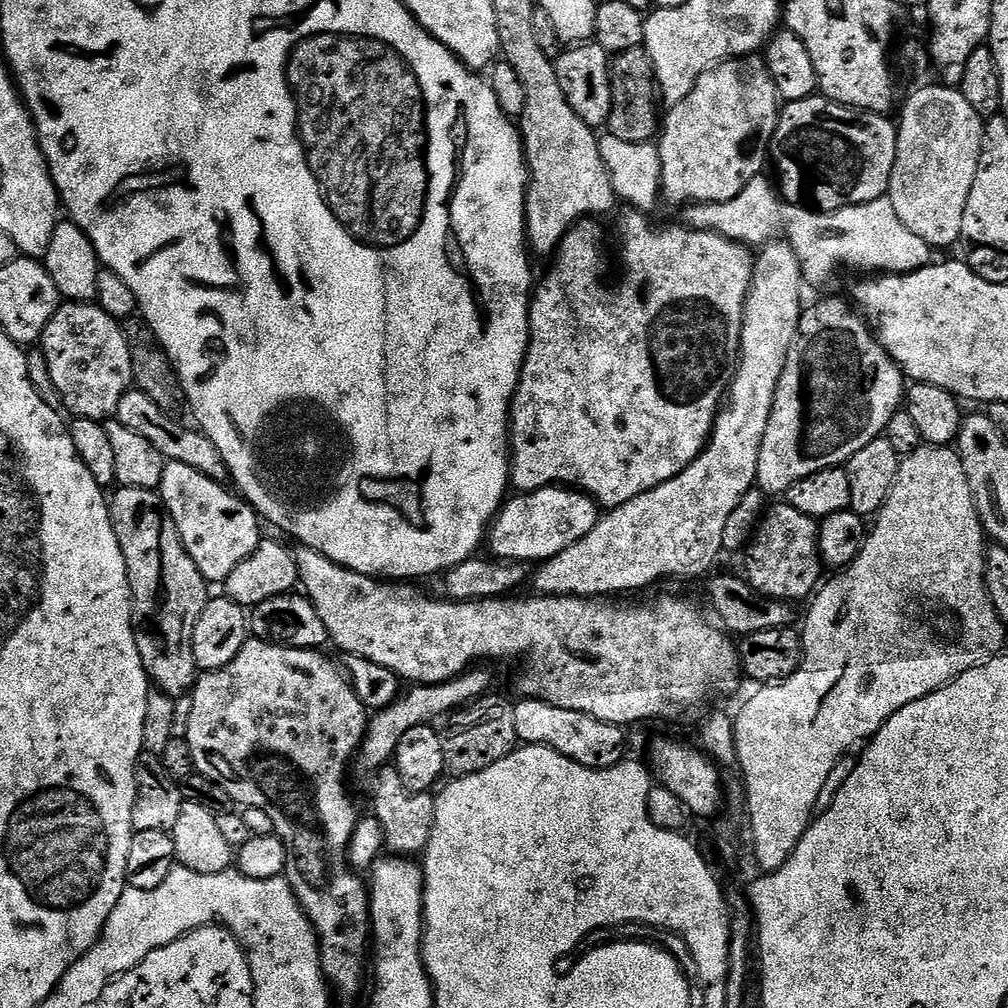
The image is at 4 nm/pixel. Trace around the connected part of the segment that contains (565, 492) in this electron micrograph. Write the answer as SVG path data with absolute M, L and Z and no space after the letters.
M568 486L540 488L537 491L511 497L500 509L489 529L486 544L499 561L531 564L556 557L562 550L574 546L600 521L602 512L587 492Z

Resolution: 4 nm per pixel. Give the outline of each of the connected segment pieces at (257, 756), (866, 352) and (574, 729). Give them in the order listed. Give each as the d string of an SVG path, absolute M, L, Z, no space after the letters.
M249 638L242 646L242 650L238 650L238 658L234 658L234 662L222 666L222 670L197 675L196 686L190 693L192 705L188 708L186 739L190 746L190 754L193 755L195 771L199 775L218 782L218 786L222 786L222 790L226 790L226 794L230 794L230 798L235 800L237 805L243 806L245 809L257 808L258 810L264 810L270 816L274 835L282 841L286 850L283 877L294 890L302 910L307 914L312 929L316 932L316 939L320 942L320 965L324 971L324 979L337 997L356 996L360 992L360 987L364 984L364 951L367 948L369 951L370 948L372 915L368 909L369 885L365 881L363 884L356 877L359 875L348 863L350 838L354 834L356 824L361 817L361 813L356 812L355 802L348 797L348 763L354 760L354 757L360 751L360 744L364 740L364 735L368 732L370 712L358 698L358 694L352 689L352 681L342 671L341 665L337 661L336 665L334 661L327 660L323 656L324 654L320 650L287 648L286 646L271 644L265 640Z
M847 299L845 300L820 300L817 304L810 305L809 308L807 305L801 311L796 340L786 358L786 366L782 366L782 374L778 378L778 386L774 390L774 406L770 410L770 422L766 422L766 438L762 438L762 450L758 454L756 484L759 490L765 494L787 493L788 488L794 486L794 482L802 482L802 478L810 478L810 474L818 474L818 470L847 465L848 459L854 454L858 454L858 450L862 450L862 446L881 439L887 433L890 418L894 418L894 414L901 411L902 405L905 403L906 377L904 373L893 362L891 354L876 339L868 321Z
M524 698L519 702L514 707L514 730L518 730L518 741L525 745L546 746L587 768L609 768L625 759L625 729L621 725L590 718L590 714L578 710L562 710L562 706L550 706L541 700Z

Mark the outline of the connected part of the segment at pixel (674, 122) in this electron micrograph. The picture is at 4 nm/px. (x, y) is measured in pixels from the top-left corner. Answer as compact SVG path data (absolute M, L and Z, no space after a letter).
M759 55L737 56L708 68L694 82L694 90L690 90L682 102L671 105L667 111L658 136L662 162L660 187L665 201L679 206L730 202L730 198L738 198L749 182L765 171L765 153L764 156L760 152L744 153L748 140L754 139L759 132L771 133L778 119L776 87L770 78L770 70Z

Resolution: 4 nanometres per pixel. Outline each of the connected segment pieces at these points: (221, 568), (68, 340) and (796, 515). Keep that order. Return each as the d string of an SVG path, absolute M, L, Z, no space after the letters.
M168 462L162 470L162 482L158 489L186 554L194 558L194 566L198 566L204 579L216 586L223 585L224 580L230 578L238 562L254 554L262 539L262 520L256 509L231 487L224 487L228 486L194 470L194 466Z
M64 302L50 318L38 347L46 358L55 389L73 417L101 422L115 417L118 402L133 387L130 346L121 321L113 320L95 302Z
M787 502L767 509L746 548L746 579L756 592L775 600L807 601L821 587L820 525Z

